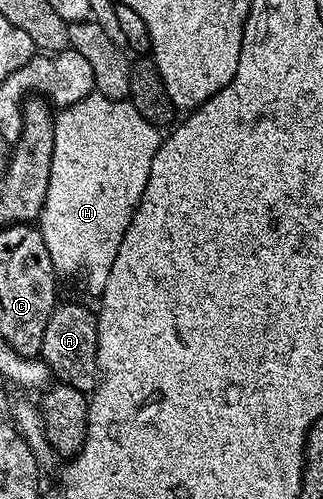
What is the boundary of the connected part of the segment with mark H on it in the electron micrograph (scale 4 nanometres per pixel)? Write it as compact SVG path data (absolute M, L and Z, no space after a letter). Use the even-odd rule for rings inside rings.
M100 93L83 97L75 105L64 108L54 118L53 128L55 145L51 153L51 177L47 181L47 197L39 216L43 245L47 245L47 253L51 253L58 276L78 275L93 297L99 297L107 285L111 265L115 265L119 245L143 197L143 189L147 189L151 161L155 161L155 153L161 148L163 135L133 108L132 103L108 99Z

